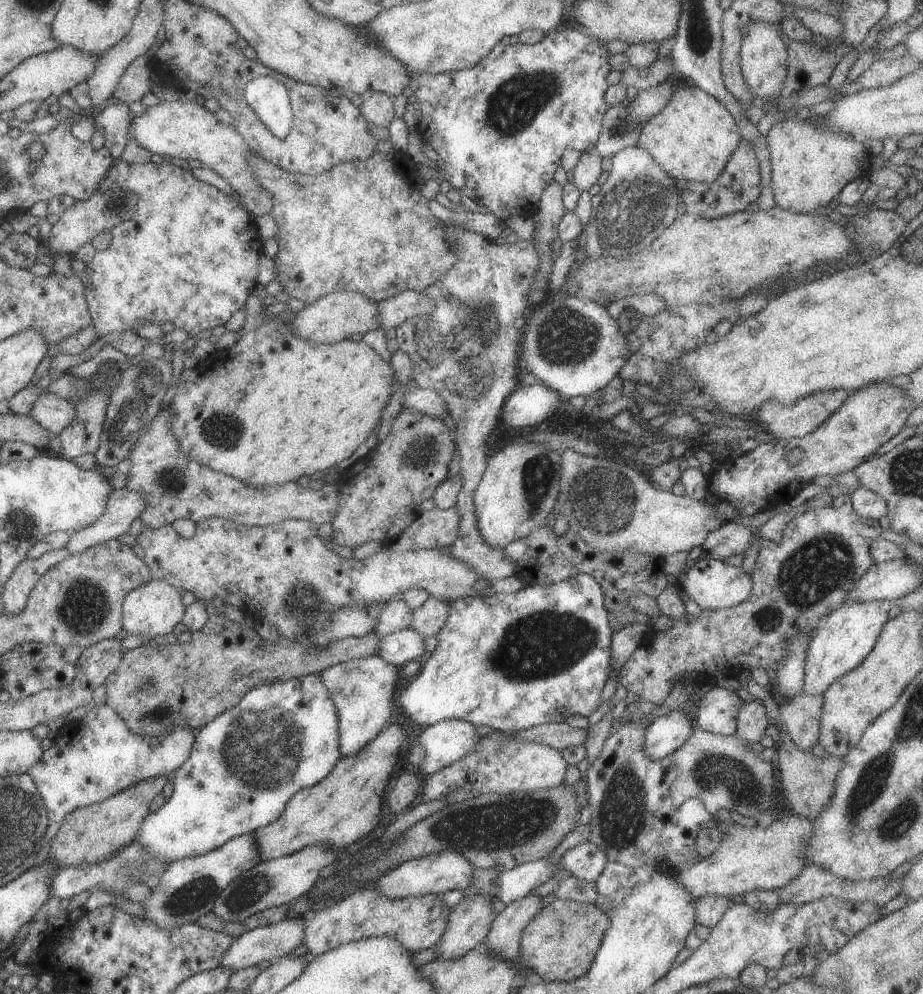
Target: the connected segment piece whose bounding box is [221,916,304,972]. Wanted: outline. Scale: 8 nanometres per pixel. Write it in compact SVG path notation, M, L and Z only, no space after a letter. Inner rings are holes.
M302 916L254 928L254 930L248 930L234 940L234 944L224 952L221 966L230 968L232 972L236 972L256 966L265 960L275 961L280 957L286 957L292 950L302 945L302 940L304 940L304 921Z

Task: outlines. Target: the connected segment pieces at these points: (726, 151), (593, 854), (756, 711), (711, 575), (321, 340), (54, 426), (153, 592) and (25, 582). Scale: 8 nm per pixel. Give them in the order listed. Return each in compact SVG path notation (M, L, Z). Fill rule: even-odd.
M682 82L662 112L644 122L636 146L646 150L678 182L714 182L740 142L736 120L728 108L704 90Z
M586 842L570 848L558 861L559 866L572 873L572 877L584 882L595 882L608 863L608 858L600 848Z
M756 700L745 702L740 708L735 736L743 743L760 743L768 725L766 706Z
M704 555L691 563L679 582L685 598L689 598L701 609L717 610L737 606L748 600L754 592L754 582L742 568L728 565L725 561Z
M334 292L322 296L310 306L296 312L288 326L294 330L296 336L310 340L314 344L335 344L351 338L354 334L366 335L372 330L379 330L382 324L377 302L356 292Z
M51 388L42 390L29 415L45 430L59 436L68 424L74 422L76 408L70 400L58 398Z
M151 579L148 584L144 584L132 590L124 598L121 620L123 629L128 635L150 635L151 638L171 634L182 621L186 612L182 604L182 592L165 582L164 580Z
M65 547L49 551L38 559L22 560L4 586L4 592L1 596L2 602L4 602L4 615L6 617L19 617L20 612L24 612L26 604L28 604L29 595L32 593L36 582L52 566L70 556L70 552Z

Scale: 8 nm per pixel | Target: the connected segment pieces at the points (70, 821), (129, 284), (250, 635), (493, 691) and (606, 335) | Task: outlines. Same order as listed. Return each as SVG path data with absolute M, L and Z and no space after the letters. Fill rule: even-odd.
M172 774L138 782L107 800L70 812L64 818L60 830L48 847L47 860L61 869L86 868L126 848L128 844L135 841L136 834L140 832L142 820L150 813L149 807L152 800L162 793L169 778L172 778Z
M120 159L115 160L115 164L110 168L107 176L100 182L99 190L114 190L115 188L124 188L124 190L132 191L138 195L136 202L136 214L131 220L122 222L112 231L111 244L104 251L98 251L96 256L87 264L86 274L90 275L90 284L85 286L85 300L92 316L92 326L96 330L97 339L102 339L111 332L124 332L124 330L134 331L144 324L158 324L164 322L172 323L177 329L184 330L189 337L196 337L206 329L213 330L216 327L226 325L230 318L238 315L240 308L245 308L250 292L255 290L258 276L259 254L263 254L263 244L255 218L250 215L243 204L236 196L228 196L224 192L218 190L211 184L206 184L194 178L193 172L179 168L171 163L155 164L128 164Z
M217 612L208 620L210 624L194 632L190 642L154 647L145 644L124 652L118 668L104 682L104 704L126 722L132 733L144 738L166 736L182 722L198 732L216 716L236 707L254 688L319 674L334 664L376 655L380 646L381 635L373 631L365 636L330 642L324 648L308 648L308 644L297 641L290 642L288 648L262 640L243 622L232 622Z
M585 573L571 577L570 579L551 583L550 585L525 585L514 594L496 594L494 596L477 596L457 599L449 605L448 619L438 632L438 646L431 655L423 660L420 671L412 676L412 681L406 688L397 694L396 708L400 712L398 718L409 718L414 726L428 727L444 720L466 720L474 725L486 725L494 729L494 732L522 732L532 727L538 727L547 723L564 723L570 716L584 716L588 718L602 702L602 690L610 677L612 670L611 642L616 633L610 626L608 611L605 604L605 593L600 584Z
M563 290L553 302L543 303L528 313L521 343L519 366L522 374L531 373L537 382L556 390L562 398L594 396L626 369L632 356L629 340L605 305L572 297Z

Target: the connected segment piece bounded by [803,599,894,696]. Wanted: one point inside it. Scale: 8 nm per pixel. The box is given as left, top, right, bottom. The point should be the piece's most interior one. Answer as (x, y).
(844, 639)

